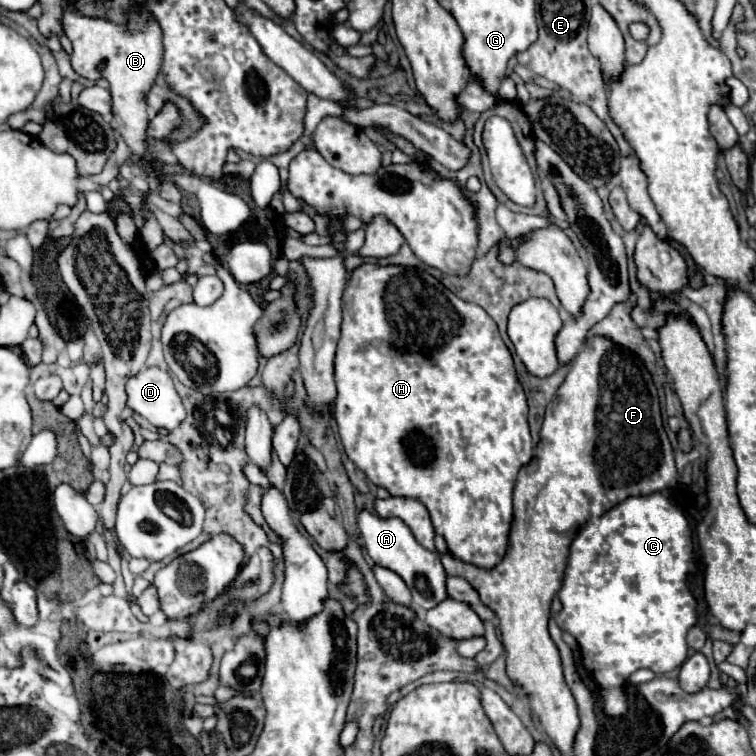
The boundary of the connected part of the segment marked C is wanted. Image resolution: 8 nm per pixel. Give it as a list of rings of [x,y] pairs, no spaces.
[[[652,493],[648,497],[632,497],[626,499],[624,503],[616,505],[614,509],[606,511],[602,517],[590,521],[588,525],[584,525],[578,533],[578,537],[572,541],[570,547],[570,555],[568,555],[568,563],[566,563],[566,571],[564,571],[564,579],[562,579],[562,587],[558,591],[558,599],[562,601],[562,611],[554,617],[556,625],[562,631],[568,631],[570,635],[576,637],[580,651],[582,651],[582,659],[584,659],[584,667],[588,671],[592,671],[596,683],[604,689],[602,691],[602,699],[604,699],[604,711],[610,717],[620,717],[626,713],[626,697],[622,691],[622,685],[628,681],[630,673],[638,671],[638,669],[652,669],[654,673],[670,673],[672,669],[680,667],[686,657],[688,657],[688,645],[686,645],[686,633],[690,627],[696,625],[696,599],[688,587],[688,575],[698,571],[698,555],[694,551],[694,543],[692,543],[692,529],[688,525],[688,519],[684,517],[684,513],[672,505],[662,493]]]

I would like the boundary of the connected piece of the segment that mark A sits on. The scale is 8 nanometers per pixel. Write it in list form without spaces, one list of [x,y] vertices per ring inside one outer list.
[[[362,511],[358,513],[358,529],[360,537],[364,541],[364,547],[368,555],[374,559],[376,565],[388,567],[394,573],[398,573],[408,589],[412,591],[412,603],[414,609],[422,609],[426,605],[438,605],[444,599],[448,599],[446,591],[446,571],[440,563],[440,557],[428,549],[424,549],[412,535],[412,531],[400,521],[400,519],[378,519],[374,513]]]

